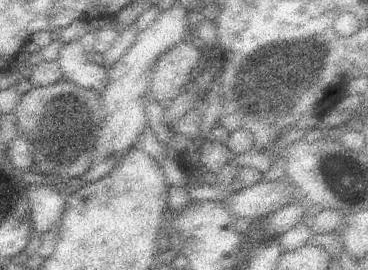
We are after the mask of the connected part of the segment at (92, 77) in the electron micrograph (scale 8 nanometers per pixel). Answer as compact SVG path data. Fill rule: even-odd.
M85 40L70 41L62 44L59 64L64 79L73 81L86 89L94 89L100 94L108 87L108 71L99 63L88 59L88 50L83 45Z

